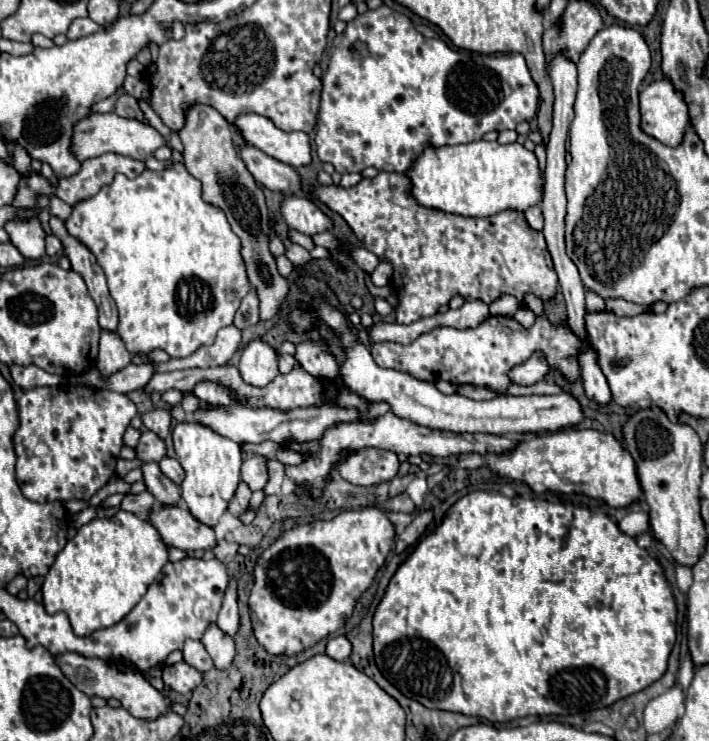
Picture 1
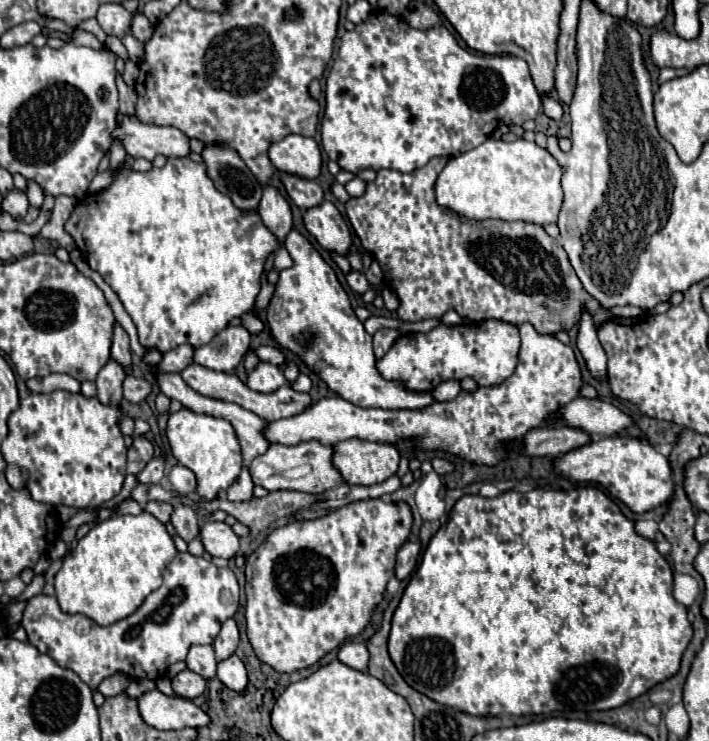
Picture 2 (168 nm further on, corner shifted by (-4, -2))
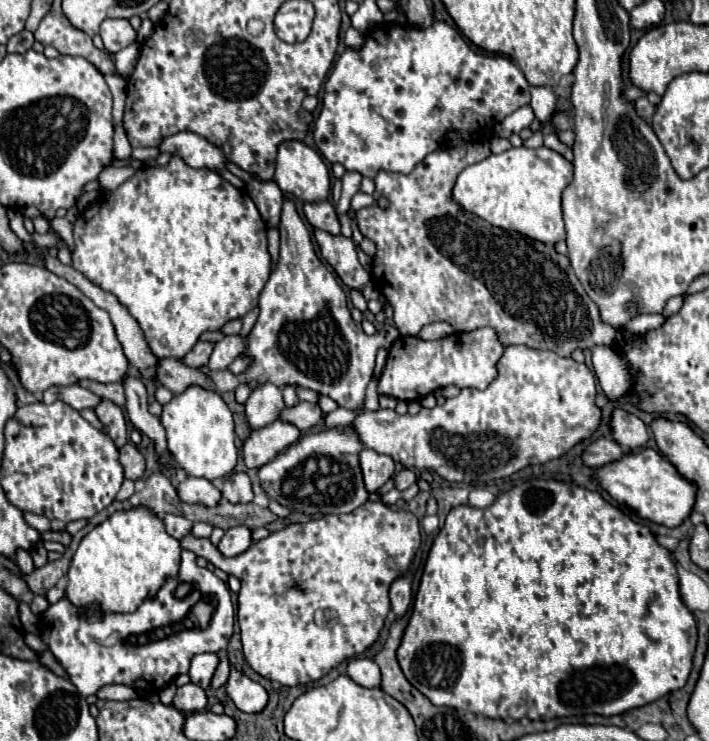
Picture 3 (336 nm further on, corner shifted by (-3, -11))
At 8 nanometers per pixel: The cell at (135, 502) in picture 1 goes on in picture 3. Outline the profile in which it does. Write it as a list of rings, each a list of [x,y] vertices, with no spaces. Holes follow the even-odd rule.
[[[167,514],[163,518],[163,524],[165,524],[165,530],[173,536],[173,538],[183,538],[187,532],[191,532],[193,528],[193,522],[183,518],[183,516],[177,516],[177,514]]]

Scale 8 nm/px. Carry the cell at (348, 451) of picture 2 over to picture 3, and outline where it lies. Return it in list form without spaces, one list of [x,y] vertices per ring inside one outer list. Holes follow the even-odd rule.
[[[369,448],[361,450],[359,466],[363,472],[363,482],[367,492],[379,490],[395,474],[395,462],[389,456],[377,454],[375,450]]]

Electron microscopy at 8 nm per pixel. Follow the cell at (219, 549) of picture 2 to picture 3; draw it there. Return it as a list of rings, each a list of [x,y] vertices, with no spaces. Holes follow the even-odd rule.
[[[235,526],[235,528],[229,528],[225,532],[225,536],[221,538],[221,542],[217,544],[217,550],[225,558],[229,558],[229,556],[243,554],[249,546],[251,546],[251,530],[243,528],[243,526]]]

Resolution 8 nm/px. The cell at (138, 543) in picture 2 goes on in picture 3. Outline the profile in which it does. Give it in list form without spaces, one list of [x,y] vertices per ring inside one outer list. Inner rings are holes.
[[[135,508],[129,512],[115,512],[109,520],[95,526],[79,544],[77,552],[73,554],[67,578],[69,584],[65,588],[65,598],[79,610],[85,612],[89,606],[99,606],[103,614],[117,614],[117,612],[135,612],[141,602],[145,602],[151,594],[161,588],[169,574],[179,570],[179,542],[169,536],[163,528],[163,522],[151,514],[147,508]]]

